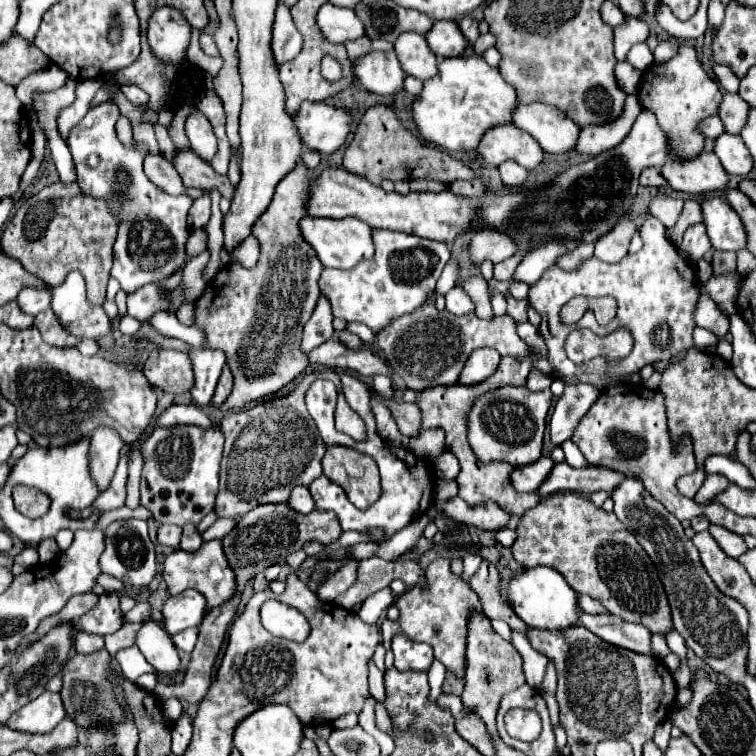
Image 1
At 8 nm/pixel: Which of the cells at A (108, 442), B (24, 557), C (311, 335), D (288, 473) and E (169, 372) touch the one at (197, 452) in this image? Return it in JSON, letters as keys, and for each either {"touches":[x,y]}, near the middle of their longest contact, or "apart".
{"A":"apart","B":"apart","C":"apart","D":{"touches":[220,465]},"E":"apart"}

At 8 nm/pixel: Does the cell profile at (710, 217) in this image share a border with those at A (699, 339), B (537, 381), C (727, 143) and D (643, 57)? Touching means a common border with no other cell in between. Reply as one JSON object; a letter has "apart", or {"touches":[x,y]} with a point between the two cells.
{"A":"apart","B":"apart","C":"apart","D":"apart"}

